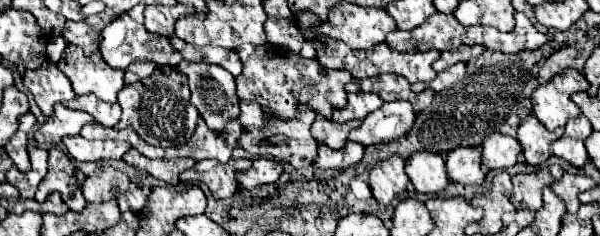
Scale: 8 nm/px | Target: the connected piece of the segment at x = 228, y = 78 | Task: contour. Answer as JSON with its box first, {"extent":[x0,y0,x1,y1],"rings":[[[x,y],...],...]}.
{"extent":[178,61,240,131],"rings":[[[182,61],[178,65],[178,69],[182,71],[182,75],[188,77],[190,103],[198,109],[200,117],[206,121],[206,125],[210,127],[210,131],[224,131],[226,123],[230,119],[238,119],[240,117],[240,99],[236,95],[234,77],[226,69],[222,69],[218,65],[190,63],[190,61]]]}

